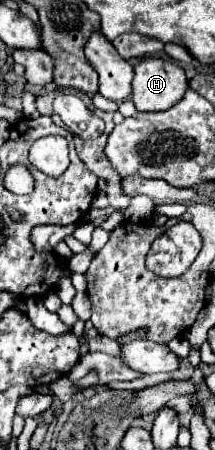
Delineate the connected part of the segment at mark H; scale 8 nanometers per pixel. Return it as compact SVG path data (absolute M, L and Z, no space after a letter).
M145 57L135 65L131 101L137 111L165 111L183 97L185 89L185 71L173 61Z

